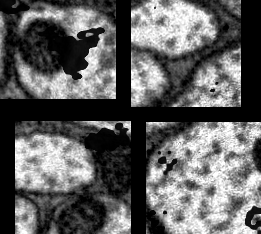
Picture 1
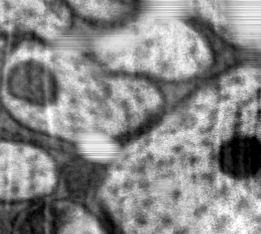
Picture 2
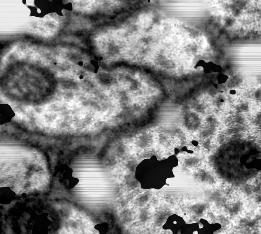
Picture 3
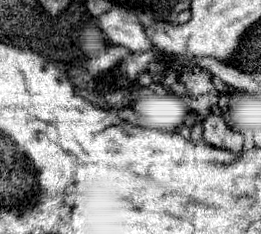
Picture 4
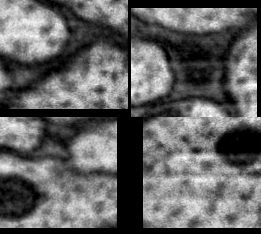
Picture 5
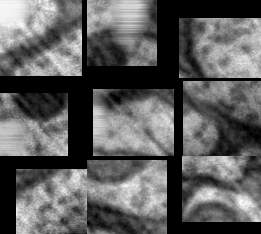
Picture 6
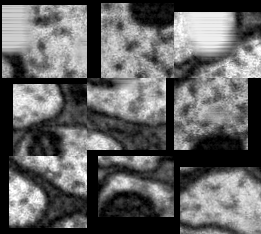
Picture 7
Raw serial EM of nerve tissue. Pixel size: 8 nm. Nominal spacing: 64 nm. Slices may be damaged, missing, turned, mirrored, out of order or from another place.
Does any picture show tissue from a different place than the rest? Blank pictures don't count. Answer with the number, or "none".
4

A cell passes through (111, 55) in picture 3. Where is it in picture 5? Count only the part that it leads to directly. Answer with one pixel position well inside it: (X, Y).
(4, 19)

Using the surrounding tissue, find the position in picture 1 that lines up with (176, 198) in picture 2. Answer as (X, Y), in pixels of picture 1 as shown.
(210, 196)

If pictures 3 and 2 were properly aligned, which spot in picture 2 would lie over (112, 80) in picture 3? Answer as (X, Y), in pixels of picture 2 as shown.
(112, 89)

